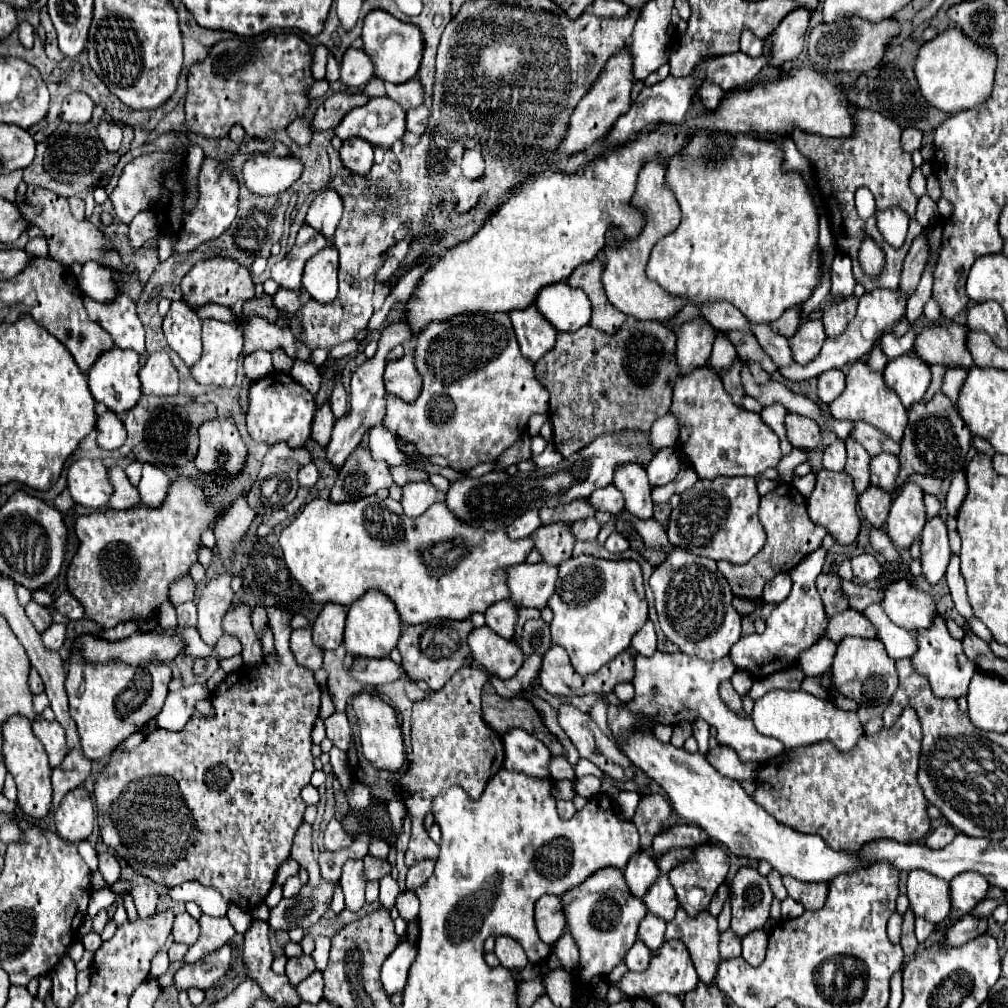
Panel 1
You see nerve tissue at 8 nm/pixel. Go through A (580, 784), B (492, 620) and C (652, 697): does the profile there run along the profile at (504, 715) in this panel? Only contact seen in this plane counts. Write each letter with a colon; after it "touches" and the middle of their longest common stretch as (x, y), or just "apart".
A: apart
B: apart
C: apart

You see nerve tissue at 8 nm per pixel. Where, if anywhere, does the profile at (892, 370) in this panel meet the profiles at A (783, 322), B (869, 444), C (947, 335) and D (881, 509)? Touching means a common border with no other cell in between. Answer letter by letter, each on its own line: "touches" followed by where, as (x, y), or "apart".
A: apart
B: apart
C: touches (921, 358)
D: apart

